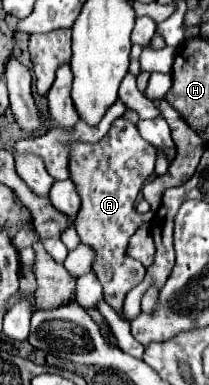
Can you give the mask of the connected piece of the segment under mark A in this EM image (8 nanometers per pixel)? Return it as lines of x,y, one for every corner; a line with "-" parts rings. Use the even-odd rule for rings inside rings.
118,117
98,143
72,143
68,159
70,179
76,183
78,195
82,199
74,227
80,241
96,249
92,271
98,275
104,287
104,301
122,317
126,293
140,285
146,273
142,263
126,257
126,245
138,227
154,219
155,213
151,210
145,214
136,213
134,203
144,181
154,171
156,149
152,143
142,139
134,123

